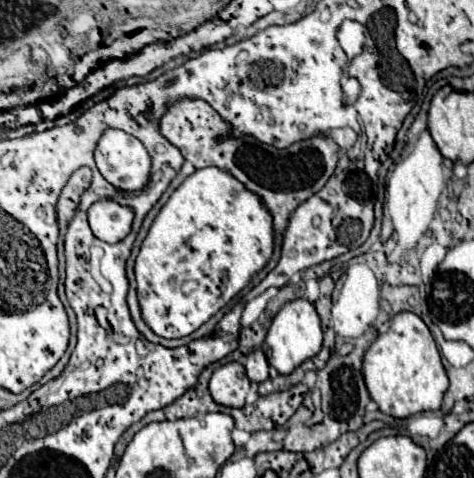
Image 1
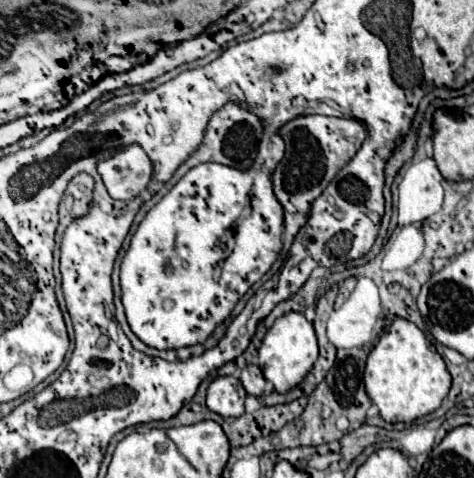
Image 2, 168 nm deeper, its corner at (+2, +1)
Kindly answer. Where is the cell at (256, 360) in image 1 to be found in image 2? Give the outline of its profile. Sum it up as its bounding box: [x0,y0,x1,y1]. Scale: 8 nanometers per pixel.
[240,364,266,396]

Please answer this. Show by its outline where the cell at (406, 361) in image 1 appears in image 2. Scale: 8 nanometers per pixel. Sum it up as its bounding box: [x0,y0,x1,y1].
[364,318,450,422]

